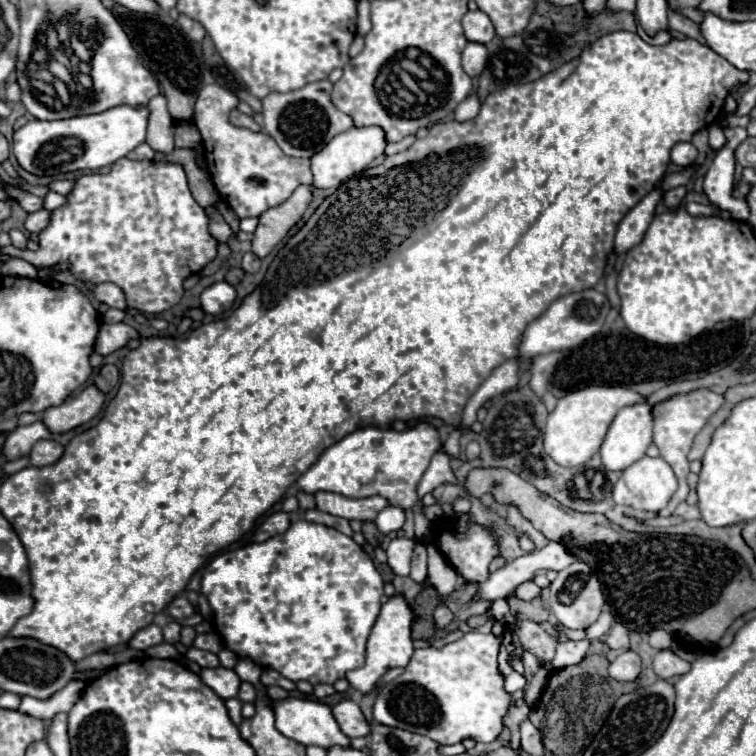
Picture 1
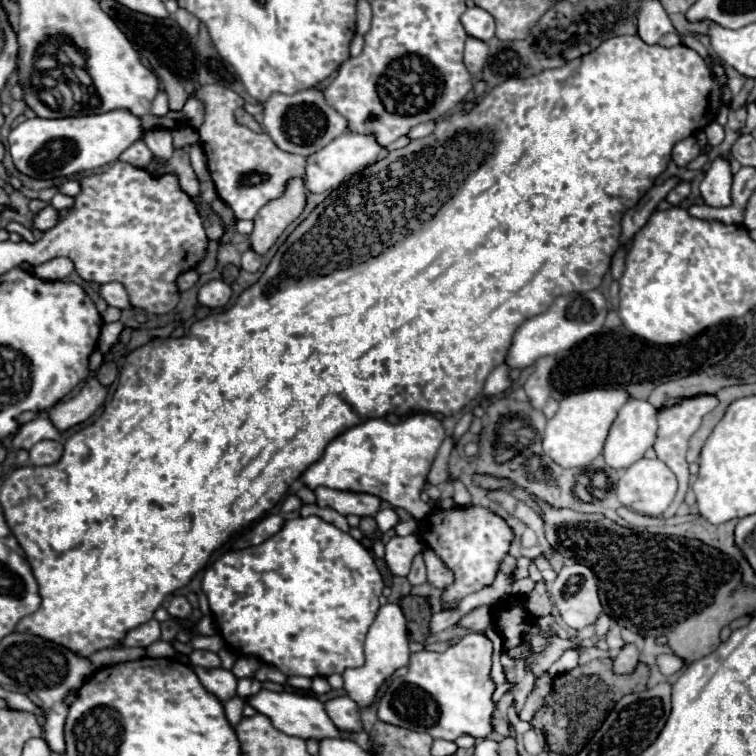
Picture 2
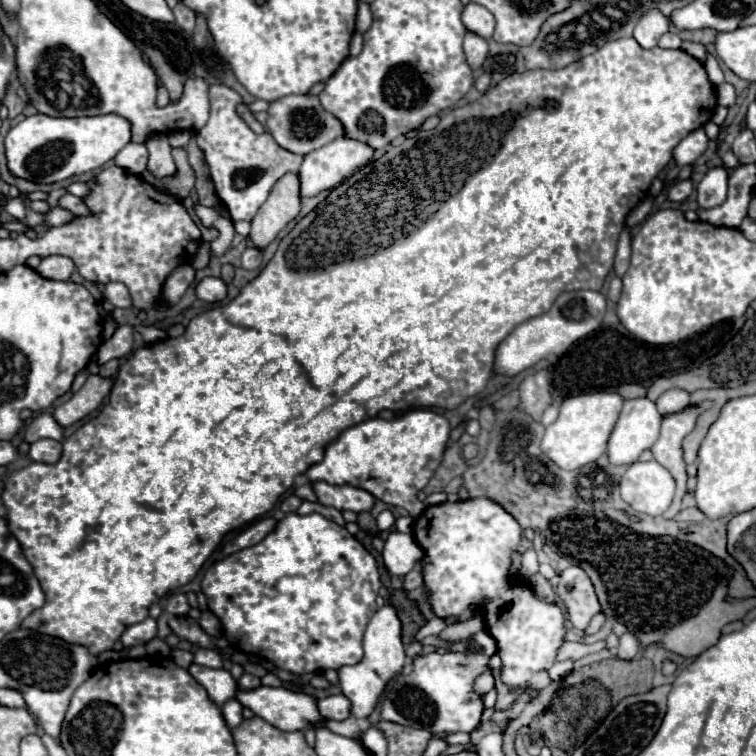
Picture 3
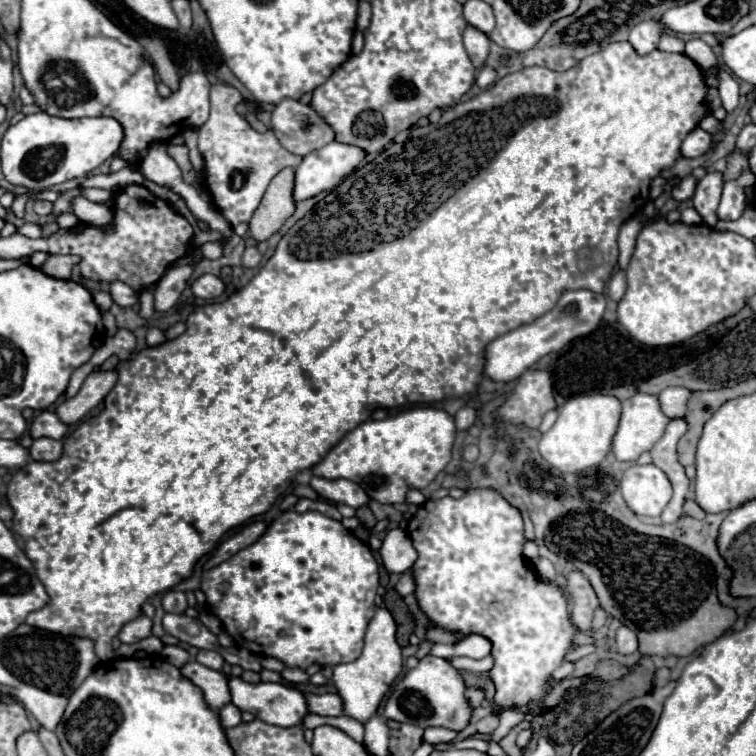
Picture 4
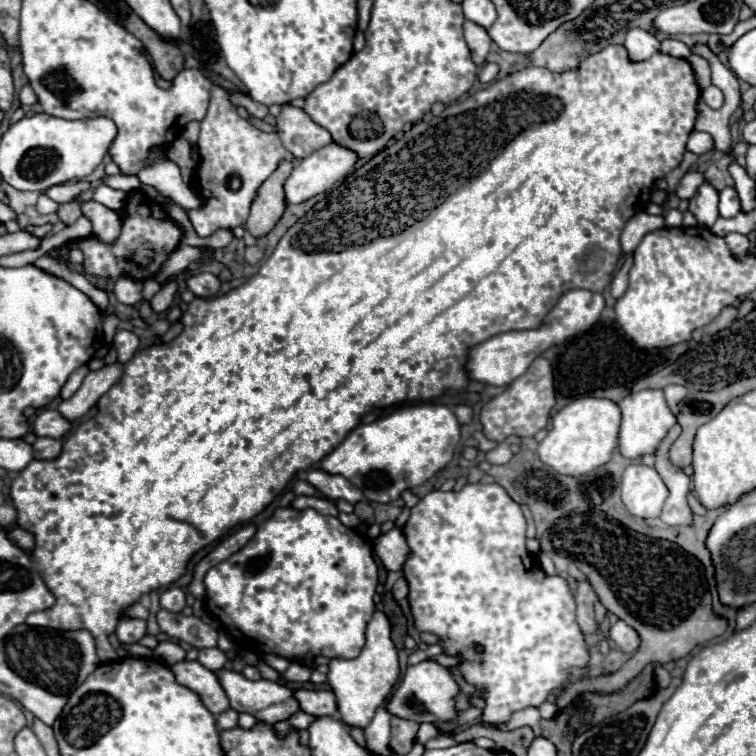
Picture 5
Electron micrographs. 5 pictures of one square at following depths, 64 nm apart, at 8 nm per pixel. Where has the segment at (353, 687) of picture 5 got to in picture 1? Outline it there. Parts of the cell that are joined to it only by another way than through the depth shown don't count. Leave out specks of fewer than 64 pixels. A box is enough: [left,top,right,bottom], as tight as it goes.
[346,594,414,692]

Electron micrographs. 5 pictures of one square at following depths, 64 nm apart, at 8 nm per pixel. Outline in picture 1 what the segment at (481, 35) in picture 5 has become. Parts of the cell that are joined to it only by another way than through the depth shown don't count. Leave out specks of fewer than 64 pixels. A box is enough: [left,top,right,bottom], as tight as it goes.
[462,42,488,78]

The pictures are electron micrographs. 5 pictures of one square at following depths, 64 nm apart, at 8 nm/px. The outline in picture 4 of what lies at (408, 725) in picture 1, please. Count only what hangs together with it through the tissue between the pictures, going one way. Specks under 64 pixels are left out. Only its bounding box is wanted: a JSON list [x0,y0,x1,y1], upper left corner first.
[384,656,472,730]

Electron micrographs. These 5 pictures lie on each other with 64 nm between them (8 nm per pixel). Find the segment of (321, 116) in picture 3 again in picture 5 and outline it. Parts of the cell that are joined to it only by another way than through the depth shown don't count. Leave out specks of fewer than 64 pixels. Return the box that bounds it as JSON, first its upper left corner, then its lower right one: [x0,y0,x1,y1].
[276,104,332,158]

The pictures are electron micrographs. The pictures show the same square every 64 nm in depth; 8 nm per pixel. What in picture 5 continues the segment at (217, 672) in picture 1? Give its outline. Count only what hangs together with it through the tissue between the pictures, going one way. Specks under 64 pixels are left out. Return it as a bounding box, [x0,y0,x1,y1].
[172,660,230,714]

